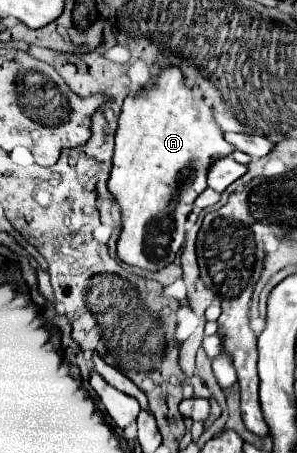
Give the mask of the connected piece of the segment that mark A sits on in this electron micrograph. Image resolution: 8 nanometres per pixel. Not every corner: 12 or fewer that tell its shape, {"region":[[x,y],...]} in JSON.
{"region":[[165,65],[119,115],[119,259],[167,267],[209,167],[213,109]]}

